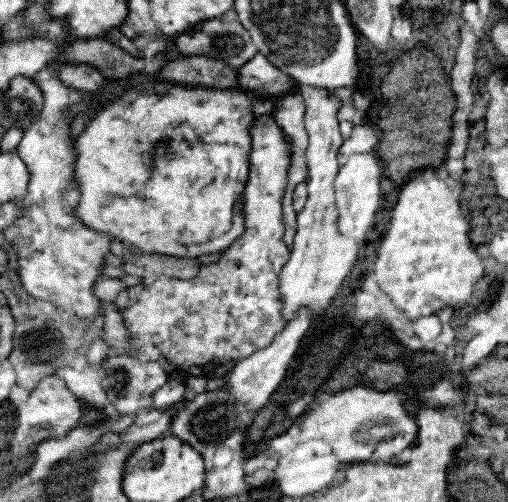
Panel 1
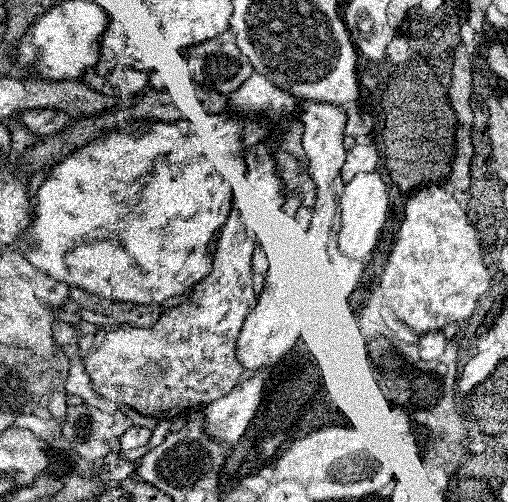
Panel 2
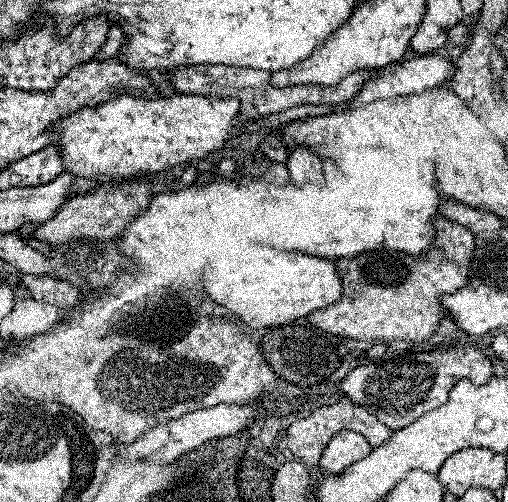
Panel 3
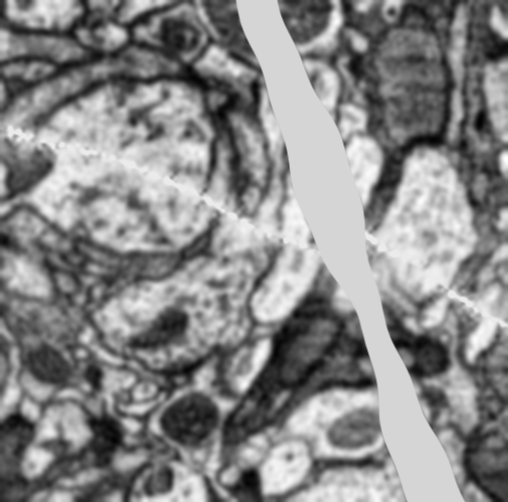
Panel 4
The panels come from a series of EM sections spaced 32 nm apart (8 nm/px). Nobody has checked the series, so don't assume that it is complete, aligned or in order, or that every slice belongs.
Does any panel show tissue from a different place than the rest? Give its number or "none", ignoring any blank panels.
3

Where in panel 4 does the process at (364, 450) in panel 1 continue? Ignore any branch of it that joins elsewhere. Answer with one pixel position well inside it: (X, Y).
(343, 424)

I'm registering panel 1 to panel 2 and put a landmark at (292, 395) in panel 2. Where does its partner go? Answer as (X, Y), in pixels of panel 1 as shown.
(324, 353)

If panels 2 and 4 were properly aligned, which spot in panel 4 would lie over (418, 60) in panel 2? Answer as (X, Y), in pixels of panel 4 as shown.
(414, 19)

